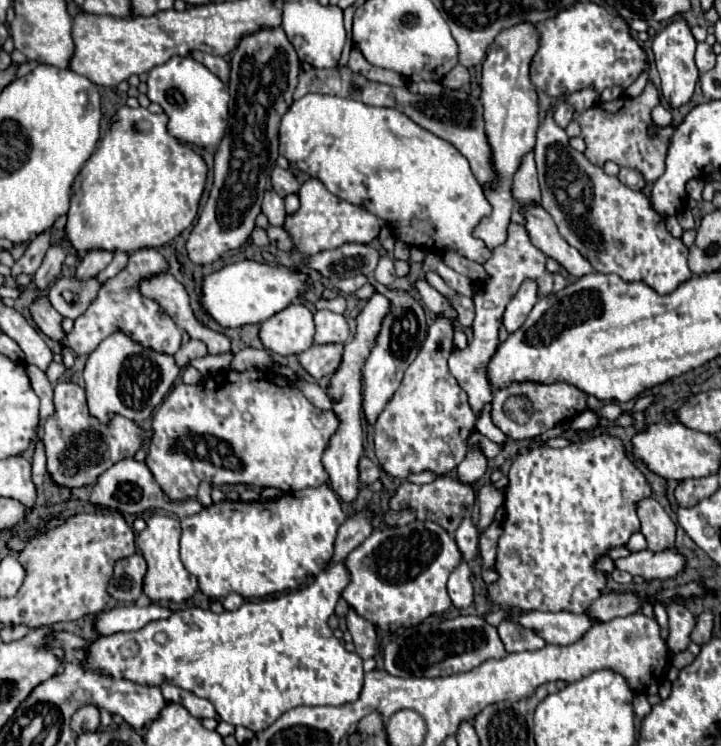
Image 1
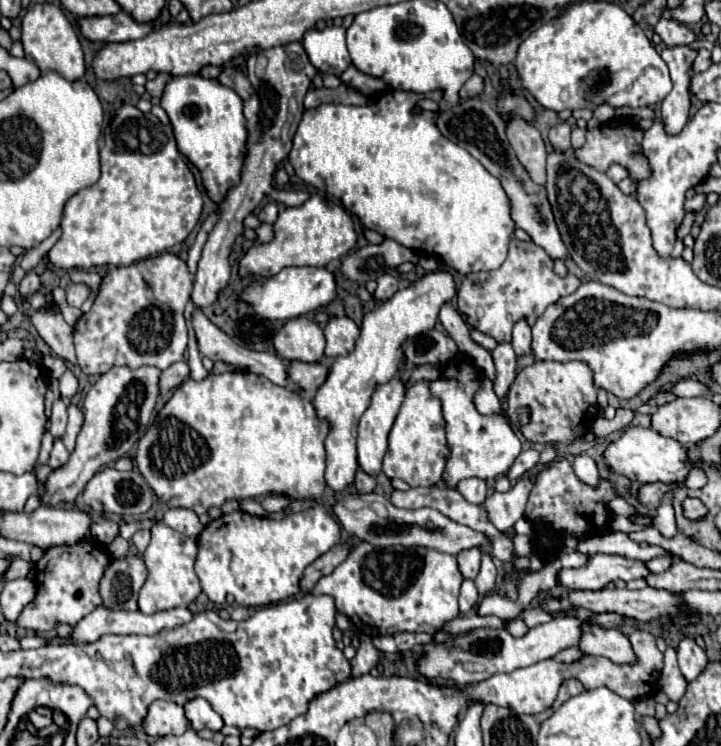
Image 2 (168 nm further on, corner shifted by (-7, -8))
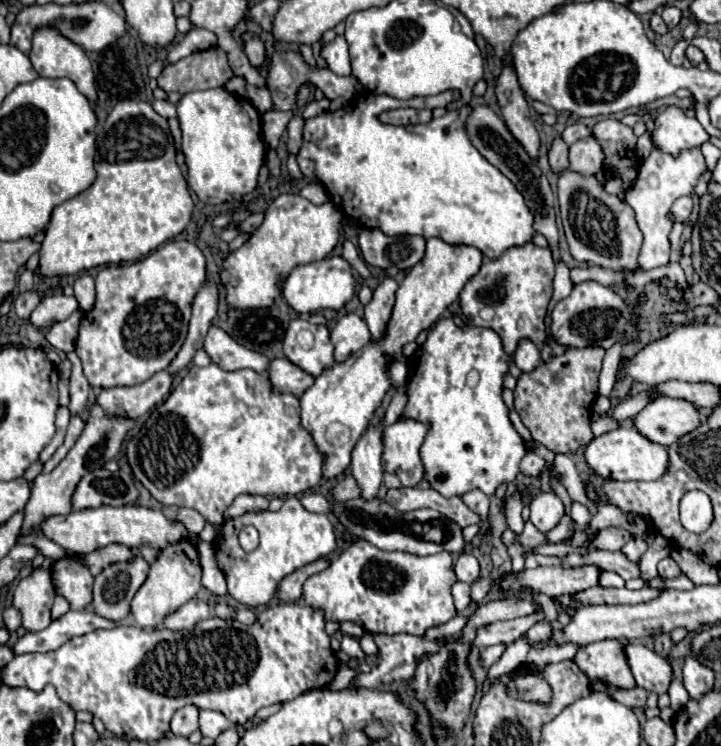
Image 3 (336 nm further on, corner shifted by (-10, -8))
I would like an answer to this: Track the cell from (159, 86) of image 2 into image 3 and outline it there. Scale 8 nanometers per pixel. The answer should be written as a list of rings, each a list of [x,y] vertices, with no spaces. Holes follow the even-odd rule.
[[[210,47],[206,51],[192,53],[178,63],[166,67],[158,75],[158,87],[166,93],[188,93],[196,89],[210,89],[210,87],[222,87],[228,79],[232,79],[234,73],[228,67],[226,53],[220,47]]]

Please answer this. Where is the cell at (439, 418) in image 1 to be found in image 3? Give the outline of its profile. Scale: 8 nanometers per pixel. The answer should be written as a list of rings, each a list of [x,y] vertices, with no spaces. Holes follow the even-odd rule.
[[[398,419],[394,425],[384,427],[382,467],[394,473],[404,487],[416,487],[424,481],[420,459],[424,435],[428,435],[428,423],[416,423],[416,419]]]

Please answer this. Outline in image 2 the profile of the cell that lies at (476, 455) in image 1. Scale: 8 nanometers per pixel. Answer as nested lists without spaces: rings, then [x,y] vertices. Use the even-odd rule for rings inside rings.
[[[463,479],[459,485],[457,485],[457,491],[473,505],[481,505],[487,497],[487,485],[483,479]]]

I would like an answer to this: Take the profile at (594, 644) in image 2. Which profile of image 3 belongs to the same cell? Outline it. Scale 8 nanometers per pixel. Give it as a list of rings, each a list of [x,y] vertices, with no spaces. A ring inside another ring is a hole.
[[[624,641],[624,655],[638,687],[656,693],[668,691],[672,679],[672,667],[664,657],[656,655],[646,645],[630,643],[630,641]]]

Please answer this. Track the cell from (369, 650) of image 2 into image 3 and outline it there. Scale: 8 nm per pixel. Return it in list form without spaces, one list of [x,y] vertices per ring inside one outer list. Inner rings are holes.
[[[344,665],[340,667],[340,671],[336,673],[334,681],[330,683],[330,689],[332,691],[340,691],[340,689],[348,689],[352,685],[352,681],[356,679],[356,669],[352,669],[352,665]]]

